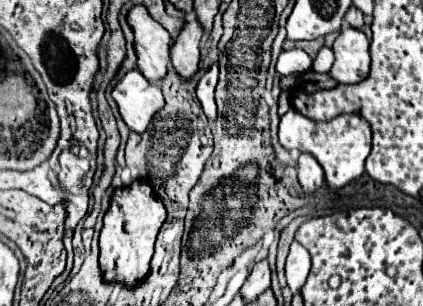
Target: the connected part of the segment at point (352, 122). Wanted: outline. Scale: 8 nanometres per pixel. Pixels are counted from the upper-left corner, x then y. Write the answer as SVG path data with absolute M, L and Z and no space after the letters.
M291 109L281 117L279 143L285 149L311 153L323 165L329 189L341 189L365 173L365 159L371 153L371 129L357 115L339 115L333 121L317 123Z

